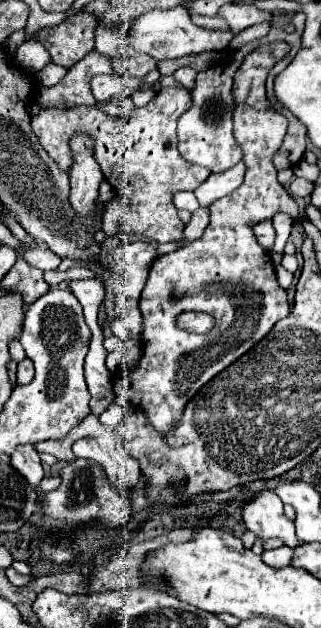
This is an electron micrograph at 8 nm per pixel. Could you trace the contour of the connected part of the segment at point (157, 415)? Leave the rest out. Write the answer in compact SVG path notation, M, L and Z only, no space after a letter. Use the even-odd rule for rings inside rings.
M285 42L263 44L255 48L237 70L233 82L233 98L237 98L233 134L243 148L243 160L247 164L245 180L235 192L211 204L211 220L199 240L185 244L177 252L159 256L153 262L141 292L143 356L139 366L129 371L119 370L113 376L113 404L141 410L149 424L161 434L177 426L187 402L201 386L261 342L271 326L289 314L287 292L277 284L271 256L259 246L253 234L255 224L273 218L277 212L289 214L293 224L303 218L297 202L277 180L273 156L287 134L287 120L273 110L265 92L269 70L285 58L289 50L291 46ZM257 292L261 300L245 300L249 294ZM189 310L207 312L217 318L209 334L191 334L175 324L177 316Z

